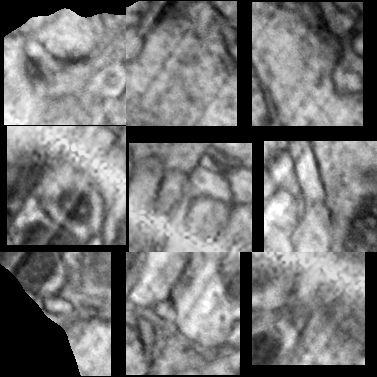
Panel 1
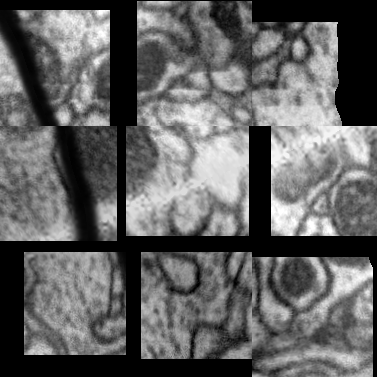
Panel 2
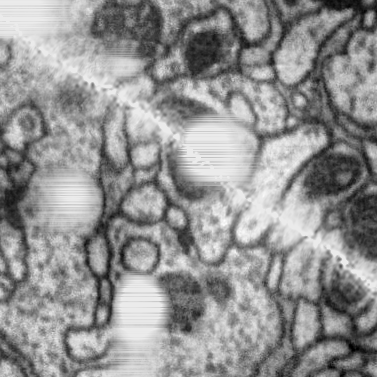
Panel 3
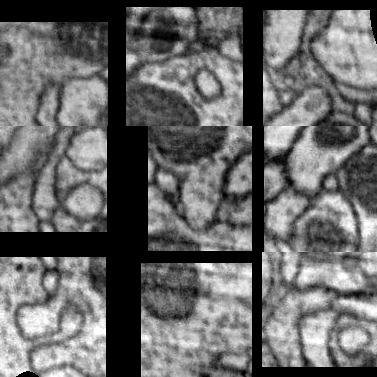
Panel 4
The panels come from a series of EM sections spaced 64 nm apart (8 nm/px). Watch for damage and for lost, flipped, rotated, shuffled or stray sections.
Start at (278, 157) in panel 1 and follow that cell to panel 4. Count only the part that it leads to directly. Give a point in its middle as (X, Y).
(93, 150)

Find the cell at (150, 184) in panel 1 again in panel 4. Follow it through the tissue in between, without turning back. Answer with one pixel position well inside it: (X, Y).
(271, 180)

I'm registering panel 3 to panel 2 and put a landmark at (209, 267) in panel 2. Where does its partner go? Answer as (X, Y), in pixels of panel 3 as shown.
(245, 283)

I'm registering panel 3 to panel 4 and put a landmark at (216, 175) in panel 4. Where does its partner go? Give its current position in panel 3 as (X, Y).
(234, 214)

